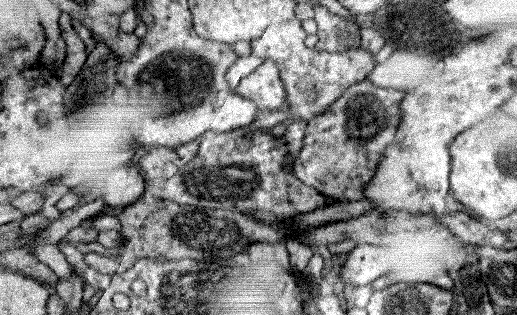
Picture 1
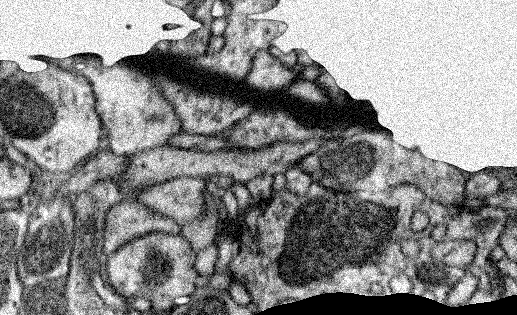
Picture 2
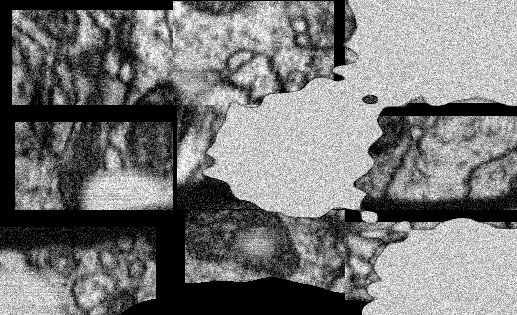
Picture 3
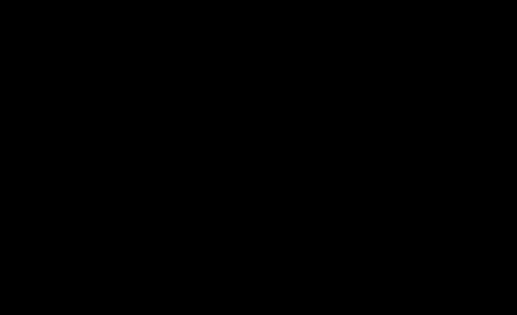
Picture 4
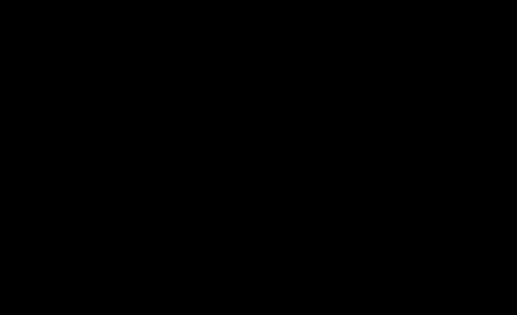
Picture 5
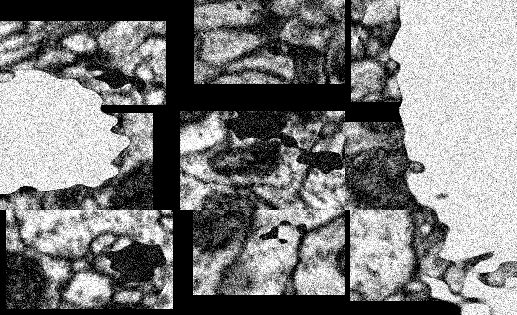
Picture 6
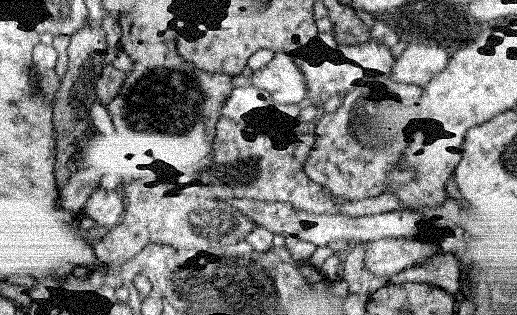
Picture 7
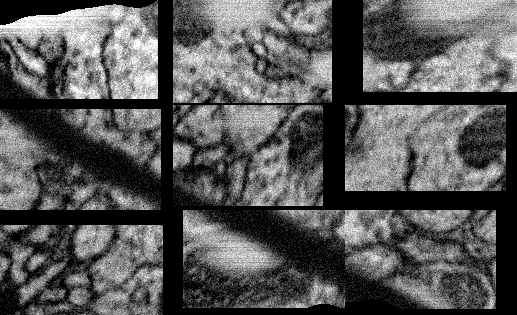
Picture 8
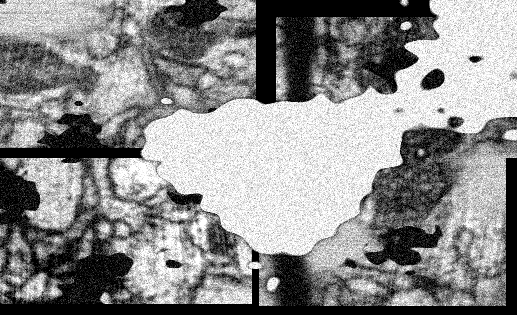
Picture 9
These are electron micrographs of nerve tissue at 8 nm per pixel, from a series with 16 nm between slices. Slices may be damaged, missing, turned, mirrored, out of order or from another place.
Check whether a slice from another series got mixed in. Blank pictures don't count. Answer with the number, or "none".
9

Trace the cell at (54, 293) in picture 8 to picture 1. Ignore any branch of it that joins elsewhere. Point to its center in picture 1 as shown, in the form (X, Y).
(85, 235)

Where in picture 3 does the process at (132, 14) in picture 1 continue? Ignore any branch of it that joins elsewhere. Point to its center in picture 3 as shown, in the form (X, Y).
(112, 61)

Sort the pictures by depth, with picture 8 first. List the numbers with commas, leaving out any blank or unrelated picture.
8, 1, 3, 2, 6, 7

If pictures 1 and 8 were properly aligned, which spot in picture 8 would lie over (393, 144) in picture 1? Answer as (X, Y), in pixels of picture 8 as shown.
(351, 148)

